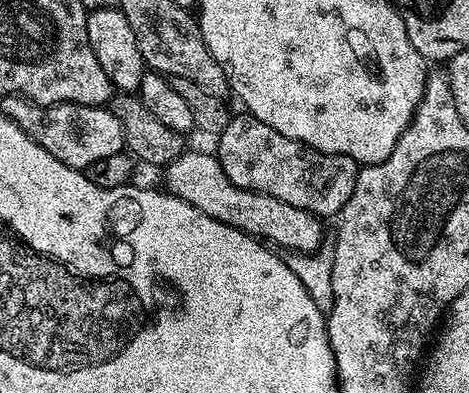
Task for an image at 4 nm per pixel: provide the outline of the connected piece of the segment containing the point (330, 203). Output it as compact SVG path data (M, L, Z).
M250 114L236 115L224 132L218 133L219 164L231 182L239 188L250 192L269 194L273 198L281 198L281 202L289 202L289 206L297 206L301 210L311 212L320 218L338 217L349 202L359 177L360 165L353 158L341 154L325 154L308 144L297 142L293 138L285 138L285 134L277 134L273 126L265 126L257 117Z

